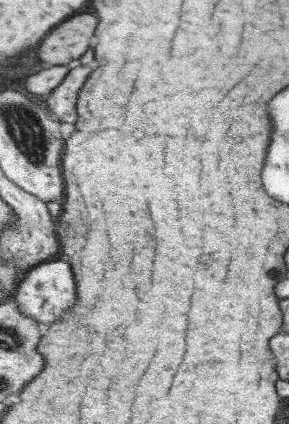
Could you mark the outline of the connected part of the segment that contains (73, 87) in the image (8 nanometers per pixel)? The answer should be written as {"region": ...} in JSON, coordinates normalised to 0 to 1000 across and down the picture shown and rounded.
{"region":[[[270,156],[235,172],[221,193],[159,236],[170,269],[208,288],[263,292],[270,278],[270,222],[291,208],[318,156]]]}

